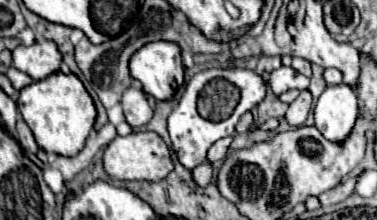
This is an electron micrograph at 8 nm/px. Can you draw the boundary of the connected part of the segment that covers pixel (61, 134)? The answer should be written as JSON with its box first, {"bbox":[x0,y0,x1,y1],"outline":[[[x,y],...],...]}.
{"bbox":[18,71,96,157],"outline":[[[56,71],[46,79],[34,81],[32,85],[24,87],[20,91],[18,111],[22,113],[38,145],[46,153],[58,153],[66,157],[74,157],[84,147],[84,141],[96,121],[94,101],[86,91],[86,87],[82,85],[82,81],[74,73],[62,73],[62,71]]]}

